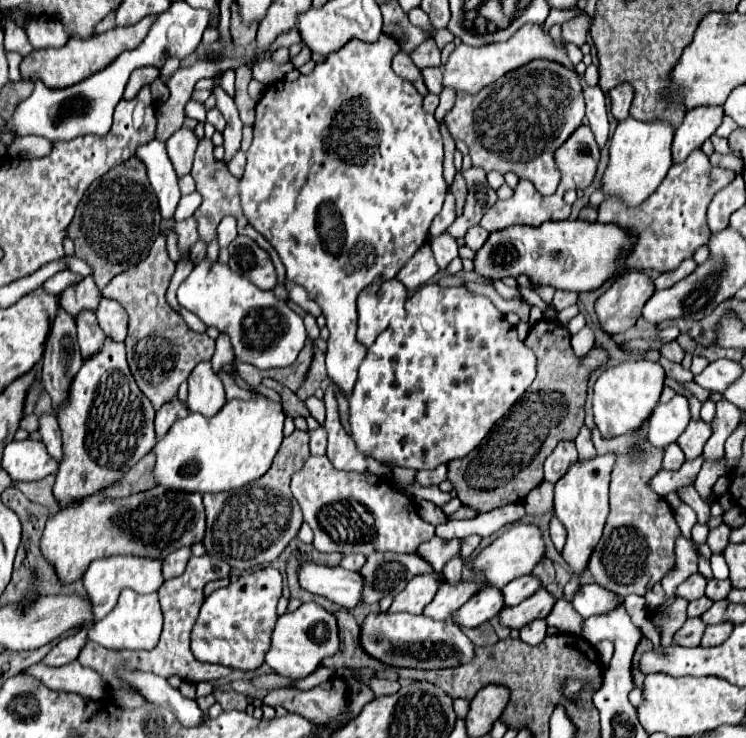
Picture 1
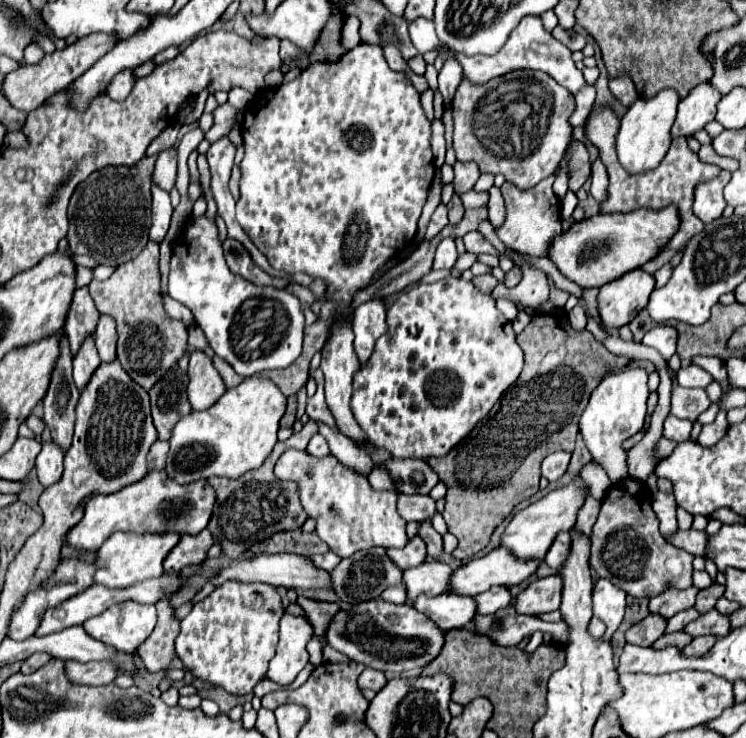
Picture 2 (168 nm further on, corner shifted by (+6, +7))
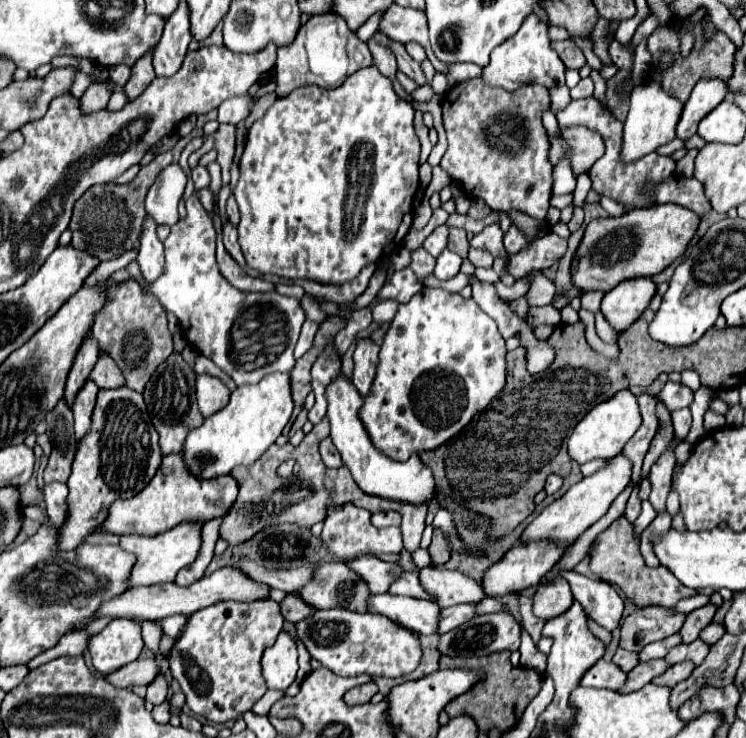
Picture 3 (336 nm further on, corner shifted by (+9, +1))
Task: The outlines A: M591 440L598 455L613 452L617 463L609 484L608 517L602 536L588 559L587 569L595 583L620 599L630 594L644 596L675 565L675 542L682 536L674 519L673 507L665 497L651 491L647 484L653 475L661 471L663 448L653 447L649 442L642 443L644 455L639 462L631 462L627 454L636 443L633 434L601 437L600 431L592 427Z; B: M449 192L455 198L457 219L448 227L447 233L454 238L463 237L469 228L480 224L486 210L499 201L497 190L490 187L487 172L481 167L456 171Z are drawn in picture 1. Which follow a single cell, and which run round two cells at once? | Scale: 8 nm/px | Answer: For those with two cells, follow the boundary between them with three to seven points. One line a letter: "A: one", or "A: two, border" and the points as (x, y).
A: one
B: two, border (461, 172), (460, 174), (466, 185), (466, 195), (462, 212), (457, 216)

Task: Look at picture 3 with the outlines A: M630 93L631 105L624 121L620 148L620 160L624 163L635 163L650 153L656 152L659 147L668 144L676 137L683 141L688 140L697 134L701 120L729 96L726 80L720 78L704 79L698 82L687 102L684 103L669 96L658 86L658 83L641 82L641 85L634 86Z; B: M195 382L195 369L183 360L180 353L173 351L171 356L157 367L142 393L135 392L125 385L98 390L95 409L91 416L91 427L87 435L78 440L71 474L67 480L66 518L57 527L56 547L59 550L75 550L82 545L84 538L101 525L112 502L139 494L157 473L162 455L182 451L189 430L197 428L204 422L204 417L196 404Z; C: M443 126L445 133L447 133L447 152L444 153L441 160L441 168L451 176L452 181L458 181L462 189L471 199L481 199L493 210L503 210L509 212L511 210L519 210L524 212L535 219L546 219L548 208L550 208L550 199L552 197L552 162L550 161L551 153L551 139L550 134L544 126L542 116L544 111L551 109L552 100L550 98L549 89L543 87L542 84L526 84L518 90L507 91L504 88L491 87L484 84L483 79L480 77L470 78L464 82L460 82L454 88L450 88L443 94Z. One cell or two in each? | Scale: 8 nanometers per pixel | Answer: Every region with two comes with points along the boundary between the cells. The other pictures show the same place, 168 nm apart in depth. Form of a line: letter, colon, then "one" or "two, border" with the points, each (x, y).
A: two, border (684, 103), (675, 126), (676, 136)
B: two, border (142, 393), (148, 416), (158, 436), (158, 447), (162, 454)
C: one

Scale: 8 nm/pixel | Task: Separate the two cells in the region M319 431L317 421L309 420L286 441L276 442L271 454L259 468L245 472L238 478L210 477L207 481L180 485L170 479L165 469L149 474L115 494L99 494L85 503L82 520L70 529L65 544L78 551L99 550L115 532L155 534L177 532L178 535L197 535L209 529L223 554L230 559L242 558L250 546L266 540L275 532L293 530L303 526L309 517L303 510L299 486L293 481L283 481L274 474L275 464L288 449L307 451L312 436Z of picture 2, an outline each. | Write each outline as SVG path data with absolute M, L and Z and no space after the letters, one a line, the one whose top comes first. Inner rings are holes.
M309 420L297 433L286 441L276 442L271 454L259 468L245 472L238 478L210 477L208 484L215 490L215 505L209 521L209 532L220 544L223 554L230 559L242 558L250 546L266 540L275 532L293 530L303 526L309 517L303 510L299 497L299 486L293 481L283 481L274 474L275 464L288 449L307 451L312 436L319 431L317 421Z
M165 469L152 470L149 474L115 494L99 494L85 503L82 520L70 529L65 544L78 551L99 550L115 532L155 534L177 532L178 535L197 535L209 527L215 505L215 490L207 481L180 485L170 479Z

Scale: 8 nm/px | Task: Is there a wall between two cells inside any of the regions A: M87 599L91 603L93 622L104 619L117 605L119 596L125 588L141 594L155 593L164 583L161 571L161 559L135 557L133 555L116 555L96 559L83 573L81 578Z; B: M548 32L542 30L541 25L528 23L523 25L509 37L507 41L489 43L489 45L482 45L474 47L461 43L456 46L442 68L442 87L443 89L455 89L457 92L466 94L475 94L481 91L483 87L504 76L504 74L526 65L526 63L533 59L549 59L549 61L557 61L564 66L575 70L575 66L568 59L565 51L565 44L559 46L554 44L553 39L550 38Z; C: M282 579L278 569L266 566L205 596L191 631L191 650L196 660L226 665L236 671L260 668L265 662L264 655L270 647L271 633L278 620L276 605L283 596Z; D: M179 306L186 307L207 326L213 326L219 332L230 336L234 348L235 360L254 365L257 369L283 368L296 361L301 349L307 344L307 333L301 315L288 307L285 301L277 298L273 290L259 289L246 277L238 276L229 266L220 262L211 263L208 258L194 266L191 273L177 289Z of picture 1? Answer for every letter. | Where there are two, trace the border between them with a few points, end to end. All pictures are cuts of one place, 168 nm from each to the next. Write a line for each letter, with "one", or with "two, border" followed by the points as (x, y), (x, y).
A: one
B: one
C: one
D: one

